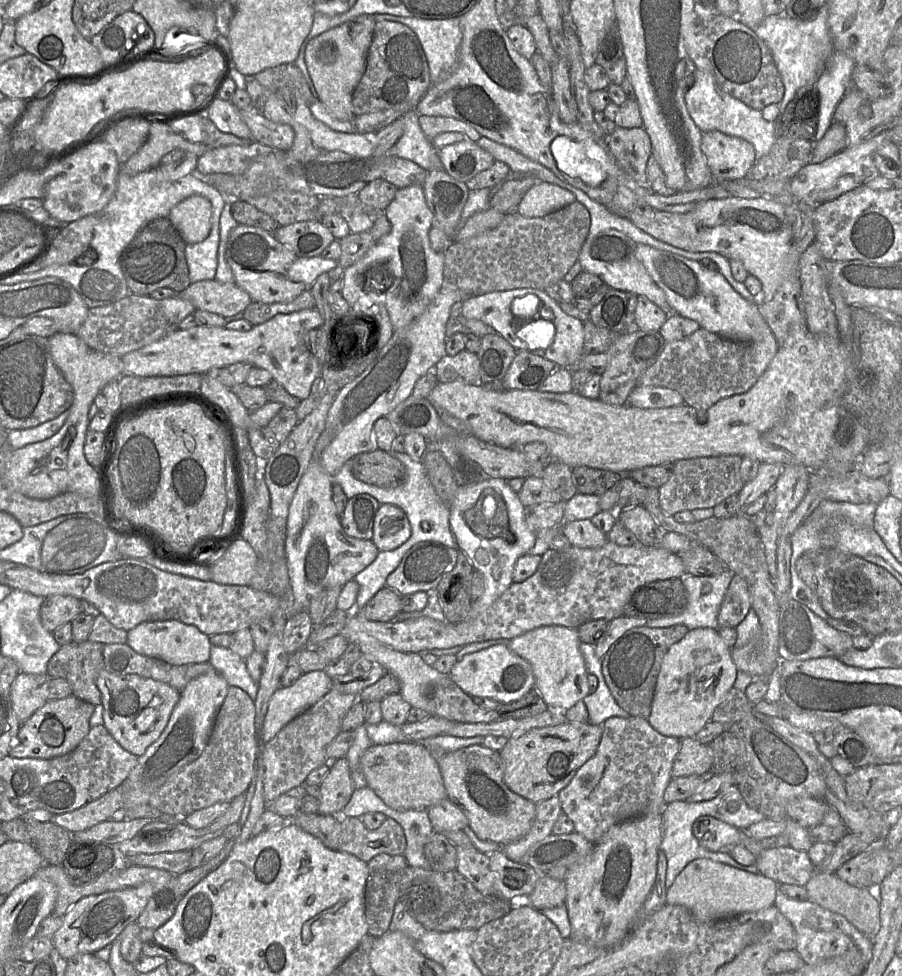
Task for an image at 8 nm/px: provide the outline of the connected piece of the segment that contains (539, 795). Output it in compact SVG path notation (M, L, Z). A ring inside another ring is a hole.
M566 721L556 726L534 728L508 739L499 751L505 765L505 784L511 791L535 804L558 795L577 770L595 755L602 733L603 725Z

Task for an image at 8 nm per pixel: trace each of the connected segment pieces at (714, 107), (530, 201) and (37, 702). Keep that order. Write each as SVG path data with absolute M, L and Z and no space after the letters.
M696 68L693 75L695 83L685 95L685 104L690 117L701 132L720 131L748 141L755 149L756 160L767 154L776 142L774 123L766 121L760 110L747 106L722 90L710 73Z
M540 182L520 202L517 212L527 218L543 217L576 201L575 195L555 184Z
M20 672L10 688L13 711L21 724L48 701L49 676Z

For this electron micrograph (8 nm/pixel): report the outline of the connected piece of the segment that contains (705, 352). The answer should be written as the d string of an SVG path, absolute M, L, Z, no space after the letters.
M700 327L687 338L665 343L664 349L655 363L639 377L637 386L666 387L677 391L683 397L684 404L697 409L707 409L724 398L749 391L768 368L777 351L778 343L770 328L766 333L762 333L760 339L740 342Z

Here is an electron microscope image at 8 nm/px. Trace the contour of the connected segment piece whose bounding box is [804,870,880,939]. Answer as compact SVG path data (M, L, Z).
M815 871L804 886L808 901L842 915L868 938L874 939L880 931L880 905L866 888L855 887L841 880L835 873Z

